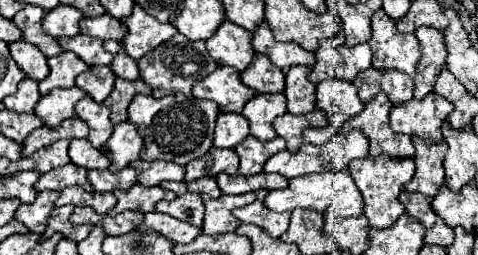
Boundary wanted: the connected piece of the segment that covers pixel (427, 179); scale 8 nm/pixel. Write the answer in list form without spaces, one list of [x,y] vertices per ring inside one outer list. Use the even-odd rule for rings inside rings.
[[[412,138],[412,140],[416,148],[416,156],[414,156],[416,174],[412,182],[408,182],[408,186],[404,188],[408,192],[420,192],[432,200],[446,182],[444,156],[446,156],[448,146],[446,142],[428,144],[428,142],[420,142],[420,138]]]

